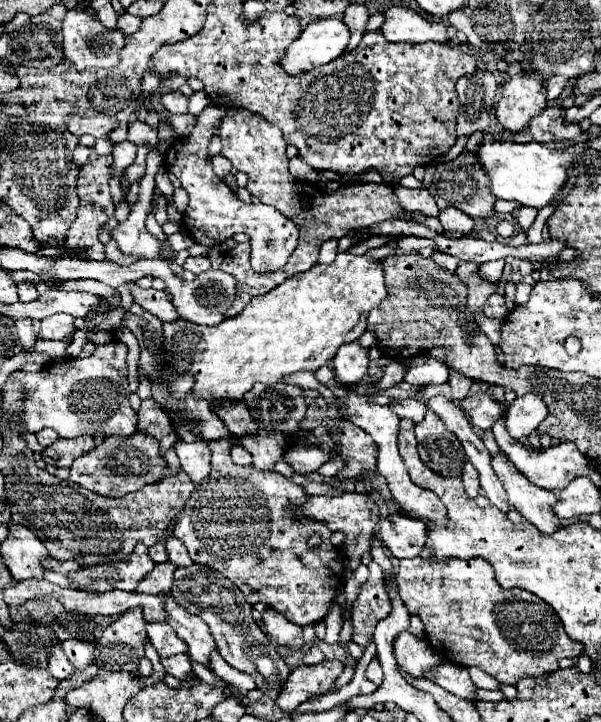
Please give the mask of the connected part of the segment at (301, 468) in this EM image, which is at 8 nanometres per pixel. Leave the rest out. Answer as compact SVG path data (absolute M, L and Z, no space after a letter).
M291 446L283 458L293 466L295 472L299 474L309 474L309 472L315 472L321 464L325 464L329 460L329 454L325 454L323 450L319 448L305 448L305 446Z

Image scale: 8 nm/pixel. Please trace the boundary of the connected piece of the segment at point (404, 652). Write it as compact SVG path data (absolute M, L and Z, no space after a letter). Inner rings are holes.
M403 630L403 634L395 638L393 654L397 664L417 678L423 678L427 670L435 668L441 662L441 656L431 650L431 644L427 640L415 638L409 630Z

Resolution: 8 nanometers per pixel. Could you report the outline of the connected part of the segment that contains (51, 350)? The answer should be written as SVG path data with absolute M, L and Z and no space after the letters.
M73 330L73 332L71 332L65 340L61 340L61 342L37 342L35 352L47 352L53 360L57 360L57 358L65 358L65 350L67 350L67 346L71 344L75 332L77 332L77 330Z

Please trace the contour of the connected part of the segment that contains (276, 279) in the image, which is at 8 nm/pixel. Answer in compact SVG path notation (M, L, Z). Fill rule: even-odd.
M231 108L227 112L227 116L223 118L223 122L219 126L219 138L223 144L221 154L225 158L229 158L237 170L241 170L249 176L249 182L245 186L247 192L251 196L257 196L263 204L275 206L283 216L287 216L291 222L295 222L301 228L299 244L293 250L287 266L283 266L281 270L267 272L267 274L255 272L249 264L251 246L247 242L235 244L225 254L225 258L221 262L221 270L231 274L237 282L237 288L235 288L237 300L235 300L235 304L231 304L225 318L239 314L239 310L243 310L251 302L253 296L267 294L269 290L279 286L285 278L289 278L297 272L307 271L315 265L319 256L319 248L325 240L343 238L351 230L369 228L383 220L403 218L403 216L409 218L409 212L401 208L393 188L387 184L357 184L357 186L343 186L333 192L325 192L321 186L317 186L313 182L295 180L289 174L289 158L285 154L287 142L285 142L281 130L277 126L269 124L263 116L251 114L245 108Z

